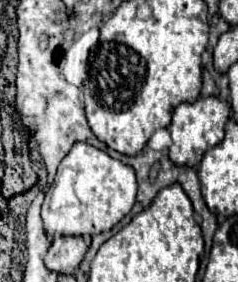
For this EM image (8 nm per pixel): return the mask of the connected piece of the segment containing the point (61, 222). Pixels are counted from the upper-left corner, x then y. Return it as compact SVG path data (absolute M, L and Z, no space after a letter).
M75 143L59 163L55 183L49 187L41 217L49 237L53 235L97 235L117 225L131 211L137 195L135 169L109 157L89 143Z

